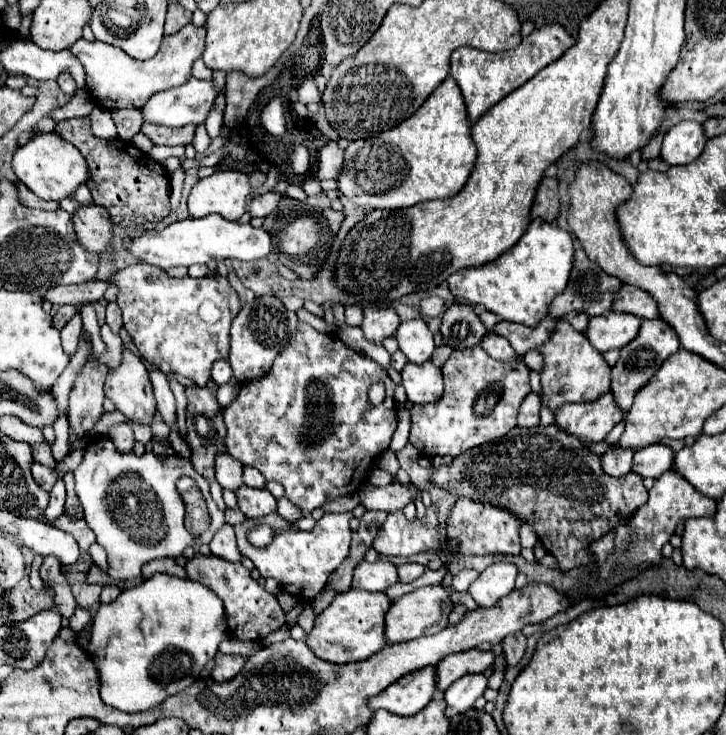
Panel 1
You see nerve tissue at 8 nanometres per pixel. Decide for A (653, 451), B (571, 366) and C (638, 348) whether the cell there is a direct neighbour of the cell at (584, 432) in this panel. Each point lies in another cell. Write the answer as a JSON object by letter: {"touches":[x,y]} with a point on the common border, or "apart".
{"A":"apart","B":{"touches":[582,401]},"C":{"touches":[617,402]}}

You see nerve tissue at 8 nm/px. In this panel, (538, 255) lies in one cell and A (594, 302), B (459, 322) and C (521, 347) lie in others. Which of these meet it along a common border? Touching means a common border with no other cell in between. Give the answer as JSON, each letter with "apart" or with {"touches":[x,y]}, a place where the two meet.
{"A":{"touches":[568,280]},"B":{"touches":[463,302]},"C":{"touches":[523,324]}}

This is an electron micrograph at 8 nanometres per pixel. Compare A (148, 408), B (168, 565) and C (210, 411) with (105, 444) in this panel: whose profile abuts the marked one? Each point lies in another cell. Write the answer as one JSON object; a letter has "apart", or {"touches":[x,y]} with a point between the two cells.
{"A":"apart","B":{"touches":[154,560]},"C":{"touches":[197,471]}}

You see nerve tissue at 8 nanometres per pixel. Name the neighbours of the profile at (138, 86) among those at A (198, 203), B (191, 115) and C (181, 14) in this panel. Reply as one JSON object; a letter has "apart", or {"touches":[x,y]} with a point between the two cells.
{"A":"apart","B":{"touches":[164,90]},"C":{"touches":[178,30]}}

